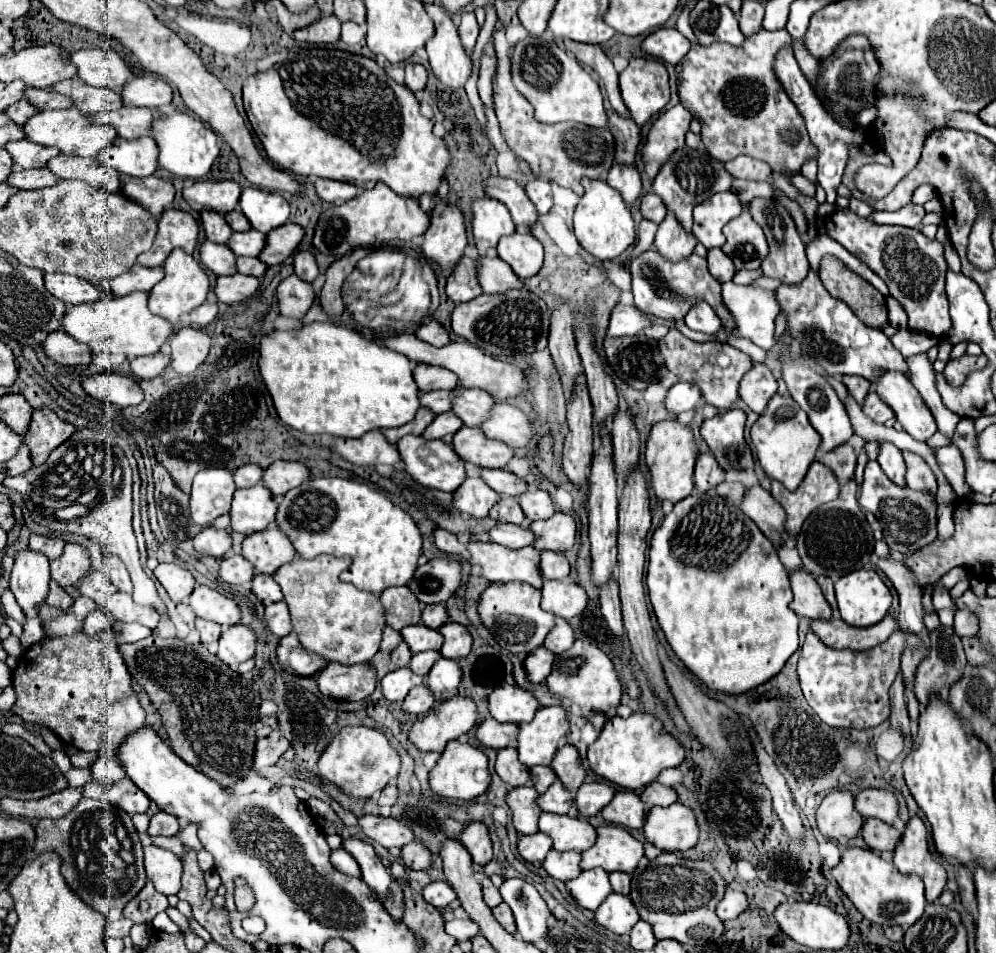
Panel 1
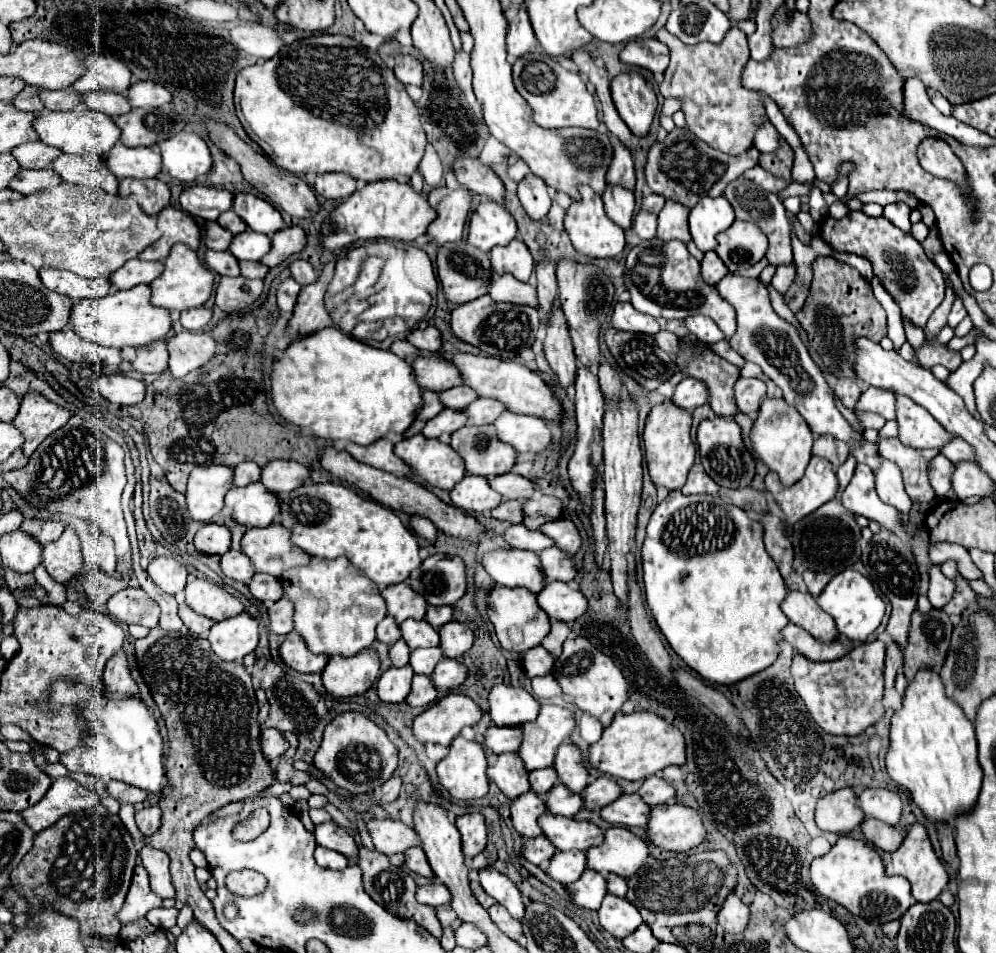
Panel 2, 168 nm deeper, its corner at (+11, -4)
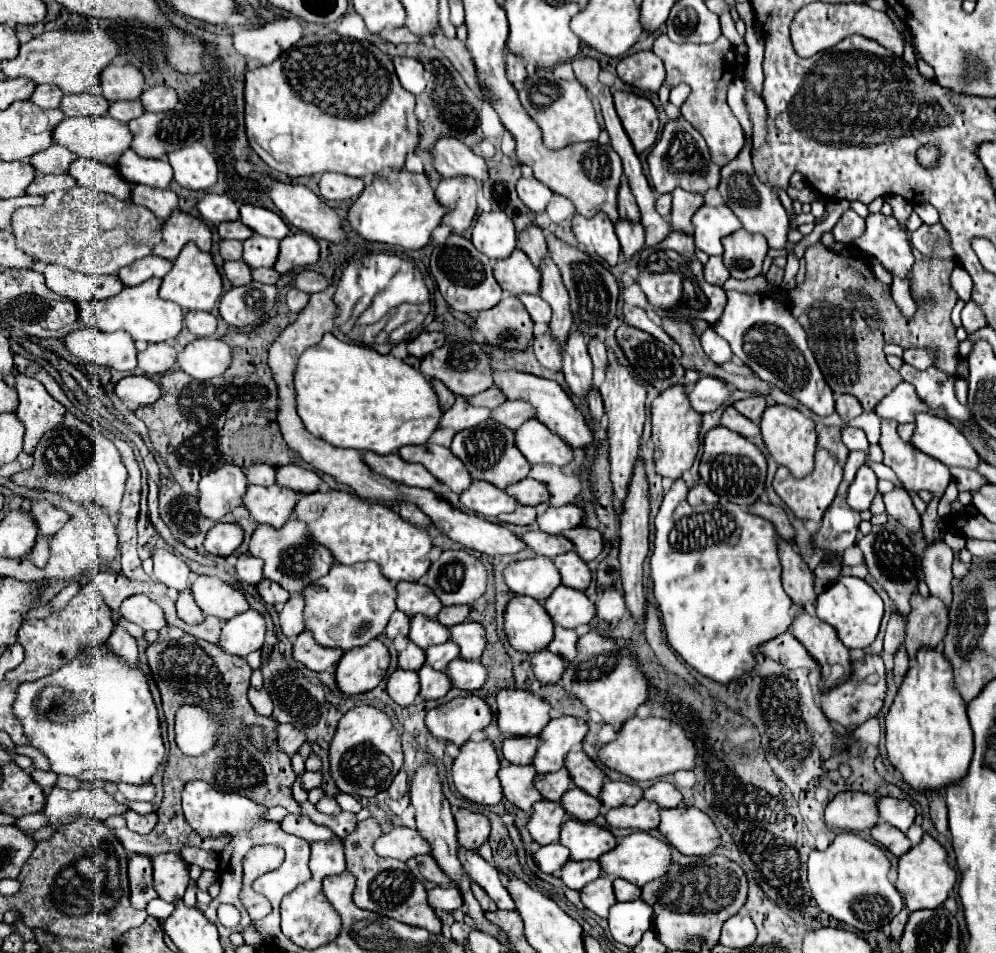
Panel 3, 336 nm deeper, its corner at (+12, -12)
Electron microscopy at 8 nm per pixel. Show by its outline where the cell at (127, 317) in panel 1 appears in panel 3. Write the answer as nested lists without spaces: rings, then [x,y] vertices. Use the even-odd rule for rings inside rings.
[[[150,278],[148,282],[142,282],[138,286],[126,286],[120,294],[106,298],[106,300],[94,300],[94,312],[98,318],[98,326],[104,332],[114,332],[114,330],[126,330],[132,334],[134,340],[144,340],[144,342],[168,342],[174,340],[182,326],[184,326],[184,310],[170,300],[162,300],[158,296],[162,280],[160,278]]]

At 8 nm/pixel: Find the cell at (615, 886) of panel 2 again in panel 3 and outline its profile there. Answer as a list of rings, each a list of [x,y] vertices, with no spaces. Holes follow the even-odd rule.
[[[616,878],[614,880],[614,894],[616,894],[618,902],[628,902],[628,900],[638,900],[642,890],[624,878]]]

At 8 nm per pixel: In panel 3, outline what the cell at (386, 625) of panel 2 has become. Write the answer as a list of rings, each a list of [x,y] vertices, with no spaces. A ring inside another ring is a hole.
[[[396,610],[396,612],[392,614],[388,626],[386,626],[386,636],[388,636],[388,638],[396,638],[398,634],[406,636],[408,630],[410,630],[410,618],[408,618],[404,612]]]

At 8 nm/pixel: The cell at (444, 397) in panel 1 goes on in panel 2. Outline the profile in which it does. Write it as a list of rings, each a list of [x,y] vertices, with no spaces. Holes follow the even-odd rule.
[[[455,386],[451,390],[445,390],[439,394],[439,400],[445,408],[453,408],[453,410],[463,410],[465,406],[469,406],[469,402],[473,402],[475,398],[479,398],[477,394],[473,394],[473,390],[469,390],[469,386]]]

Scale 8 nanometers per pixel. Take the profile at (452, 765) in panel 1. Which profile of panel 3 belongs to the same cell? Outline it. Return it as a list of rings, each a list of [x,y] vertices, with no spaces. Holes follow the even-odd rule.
[[[468,740],[454,760],[452,780],[464,798],[476,804],[492,806],[498,804],[504,796],[498,780],[498,770],[500,760],[492,740]]]

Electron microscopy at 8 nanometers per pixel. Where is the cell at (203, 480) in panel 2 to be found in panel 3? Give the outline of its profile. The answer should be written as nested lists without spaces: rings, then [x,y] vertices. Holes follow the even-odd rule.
[[[224,464],[200,480],[200,512],[206,518],[222,520],[242,504],[248,480],[240,466]]]

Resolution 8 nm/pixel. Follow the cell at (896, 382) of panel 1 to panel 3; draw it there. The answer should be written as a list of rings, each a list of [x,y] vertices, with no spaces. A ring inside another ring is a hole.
[[[918,414],[916,430],[910,442],[924,454],[944,462],[946,466],[976,470],[980,464],[980,456],[976,454],[976,450],[966,442],[960,430],[954,428],[948,420],[940,420],[928,414]]]

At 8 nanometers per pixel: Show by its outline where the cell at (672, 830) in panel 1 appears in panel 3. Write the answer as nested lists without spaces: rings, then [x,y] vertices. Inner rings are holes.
[[[678,806],[660,812],[658,830],[686,856],[712,854],[720,844],[720,832],[712,818],[694,806]]]

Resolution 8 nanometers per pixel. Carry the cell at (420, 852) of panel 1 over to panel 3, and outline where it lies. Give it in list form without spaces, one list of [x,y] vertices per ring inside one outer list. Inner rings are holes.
[[[424,854],[424,856],[416,856],[418,864],[420,864],[420,872],[426,880],[438,884],[438,886],[452,886],[452,878],[448,878],[448,874],[438,866],[438,862],[430,856],[430,854]]]

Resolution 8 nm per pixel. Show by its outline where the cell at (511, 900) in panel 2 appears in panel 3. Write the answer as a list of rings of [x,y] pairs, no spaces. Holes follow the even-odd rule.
[[[458,848],[458,860],[462,862],[464,872],[470,876],[470,880],[478,882],[488,896],[496,902],[496,906],[500,910],[512,910],[514,908],[514,900],[510,898],[508,890],[504,888],[502,880],[500,880],[500,872],[486,862],[476,850],[468,850],[468,848]]]

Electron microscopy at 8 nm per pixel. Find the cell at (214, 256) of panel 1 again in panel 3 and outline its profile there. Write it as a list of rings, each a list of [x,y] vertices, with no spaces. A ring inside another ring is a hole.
[[[244,260],[224,262],[224,272],[228,280],[232,282],[232,286],[244,286],[252,282],[252,268]]]

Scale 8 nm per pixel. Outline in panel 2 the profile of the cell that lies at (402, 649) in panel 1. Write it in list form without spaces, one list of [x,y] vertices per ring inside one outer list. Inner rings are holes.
[[[401,638],[401,640],[397,640],[391,648],[389,648],[389,658],[391,658],[391,662],[393,662],[393,666],[397,666],[397,668],[401,668],[401,666],[405,666],[407,664],[407,660],[409,660],[409,646],[405,644],[405,640]]]

